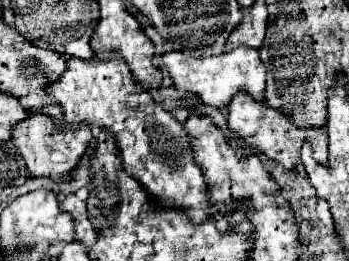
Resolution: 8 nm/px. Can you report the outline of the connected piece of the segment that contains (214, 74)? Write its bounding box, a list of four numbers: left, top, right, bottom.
[163,45,265,107]

